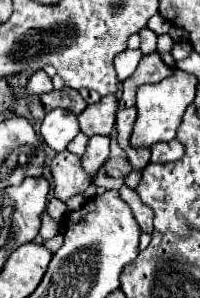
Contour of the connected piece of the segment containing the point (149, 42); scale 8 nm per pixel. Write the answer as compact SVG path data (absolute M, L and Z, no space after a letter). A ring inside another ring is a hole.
M143 27L139 31L139 37L141 37L141 51L147 55L147 53L153 53L157 49L157 35L149 29L149 27Z

